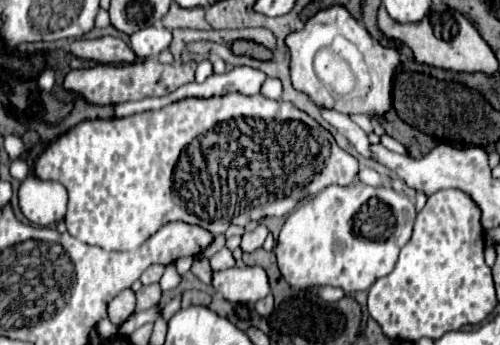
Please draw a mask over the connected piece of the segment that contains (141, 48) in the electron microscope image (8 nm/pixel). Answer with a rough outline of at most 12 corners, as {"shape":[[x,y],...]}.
{"shape":[[160,25],[136,31],[136,57],[158,57],[172,33]]}

